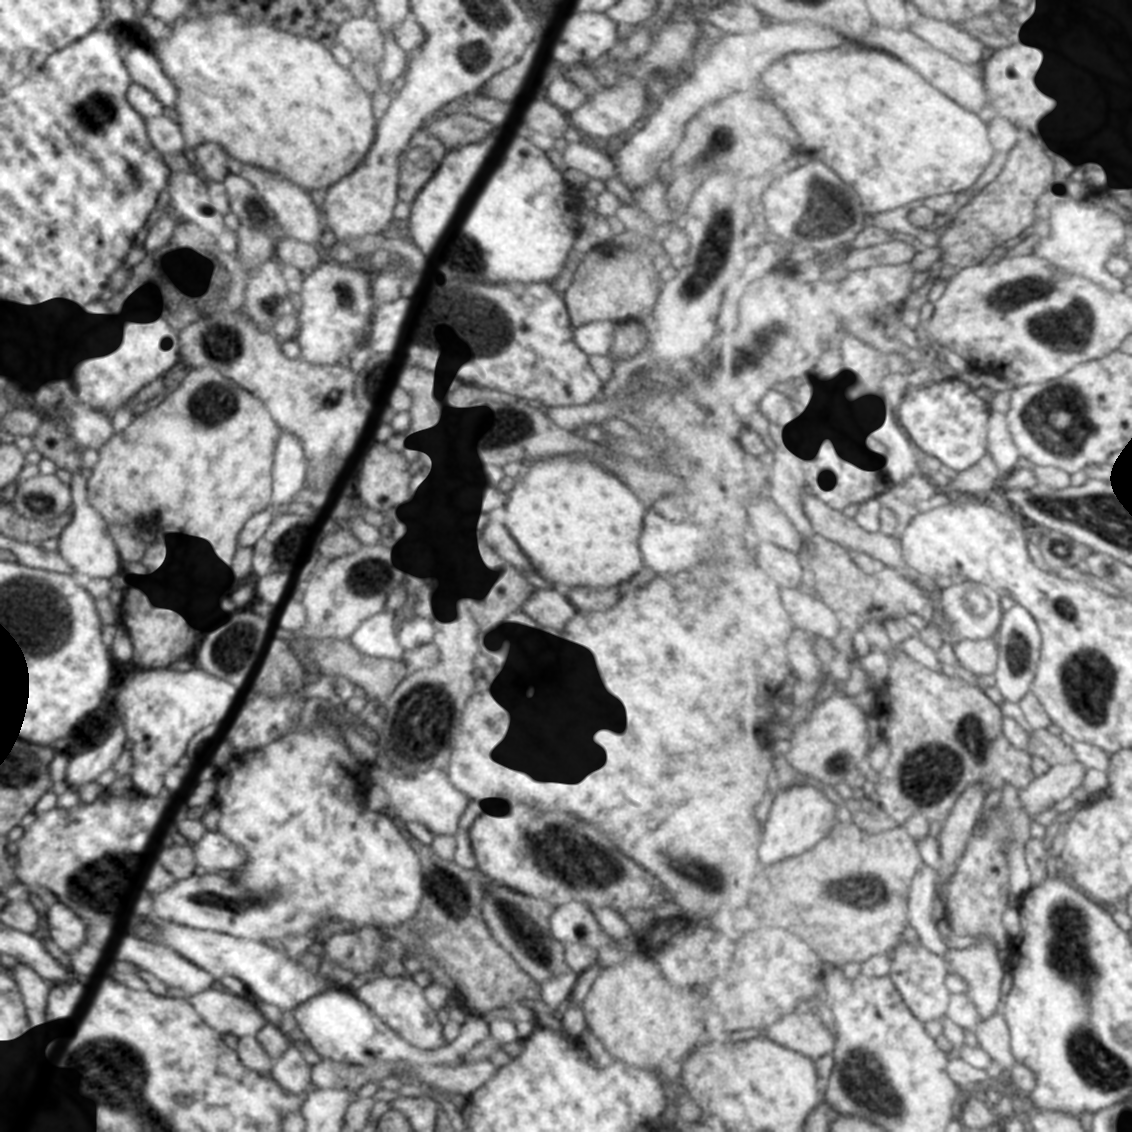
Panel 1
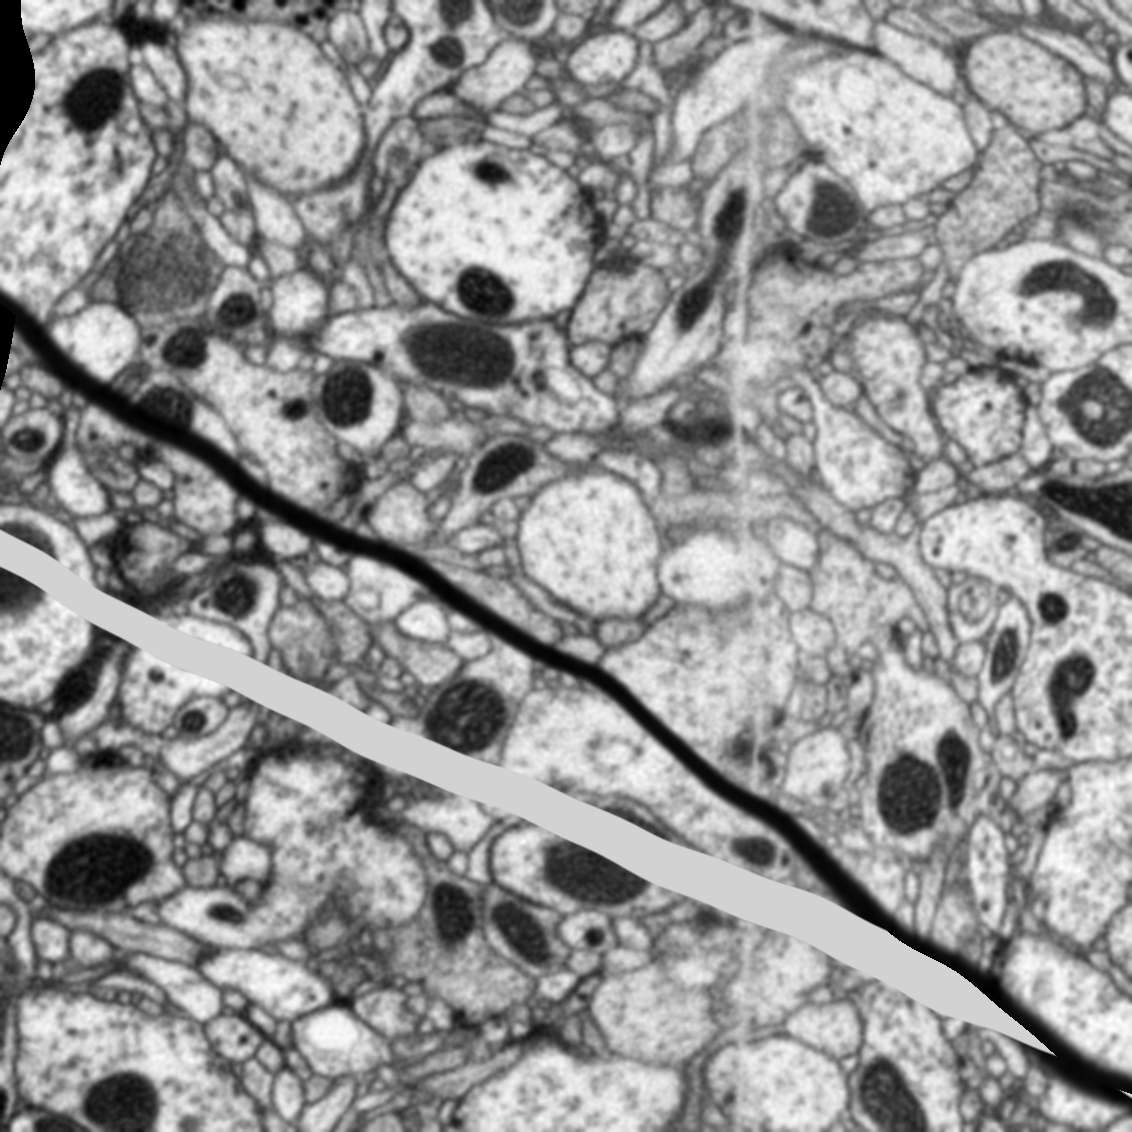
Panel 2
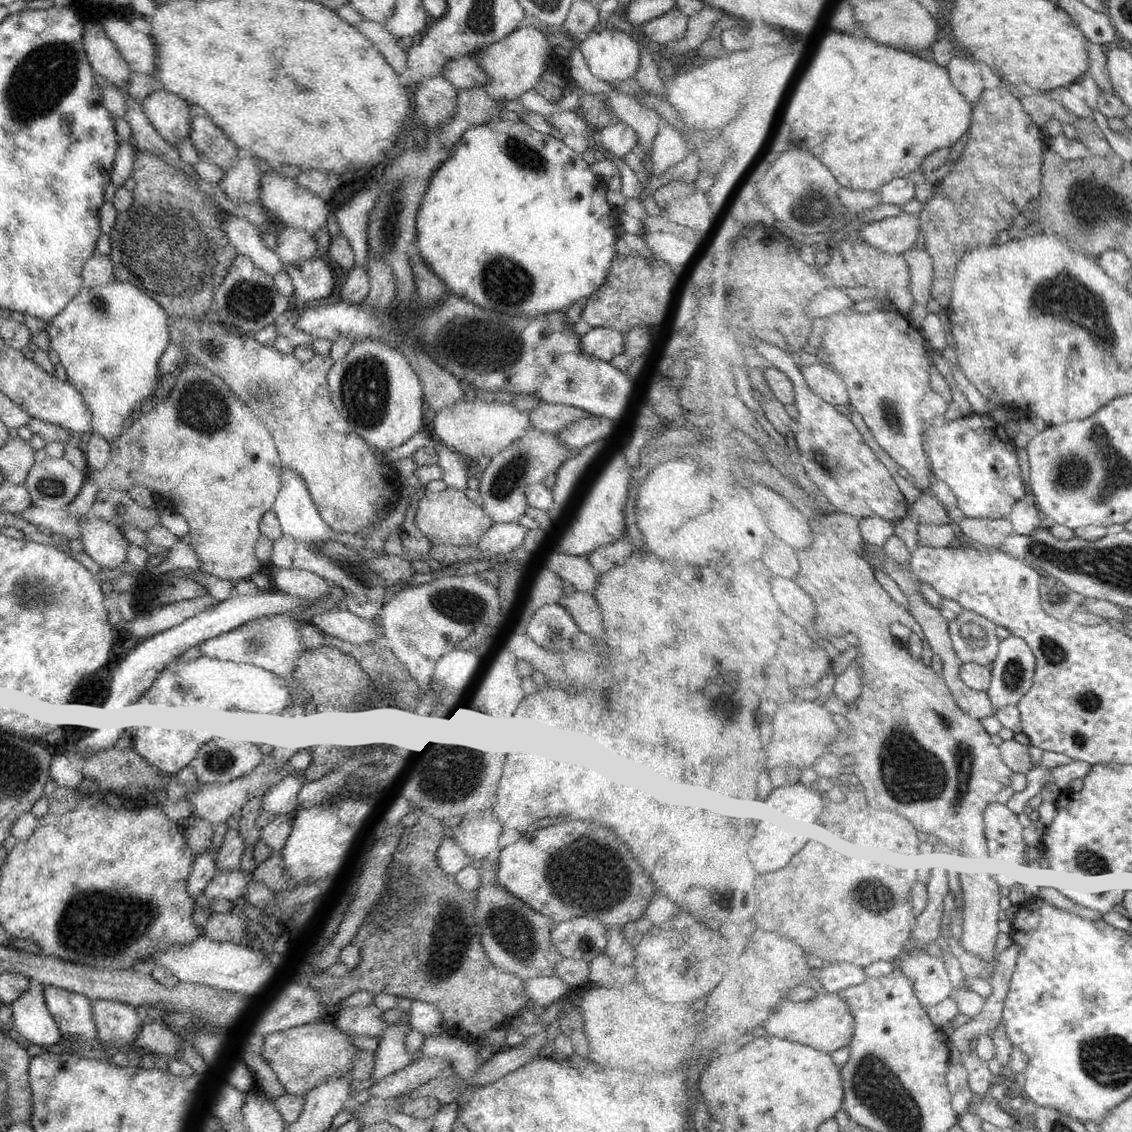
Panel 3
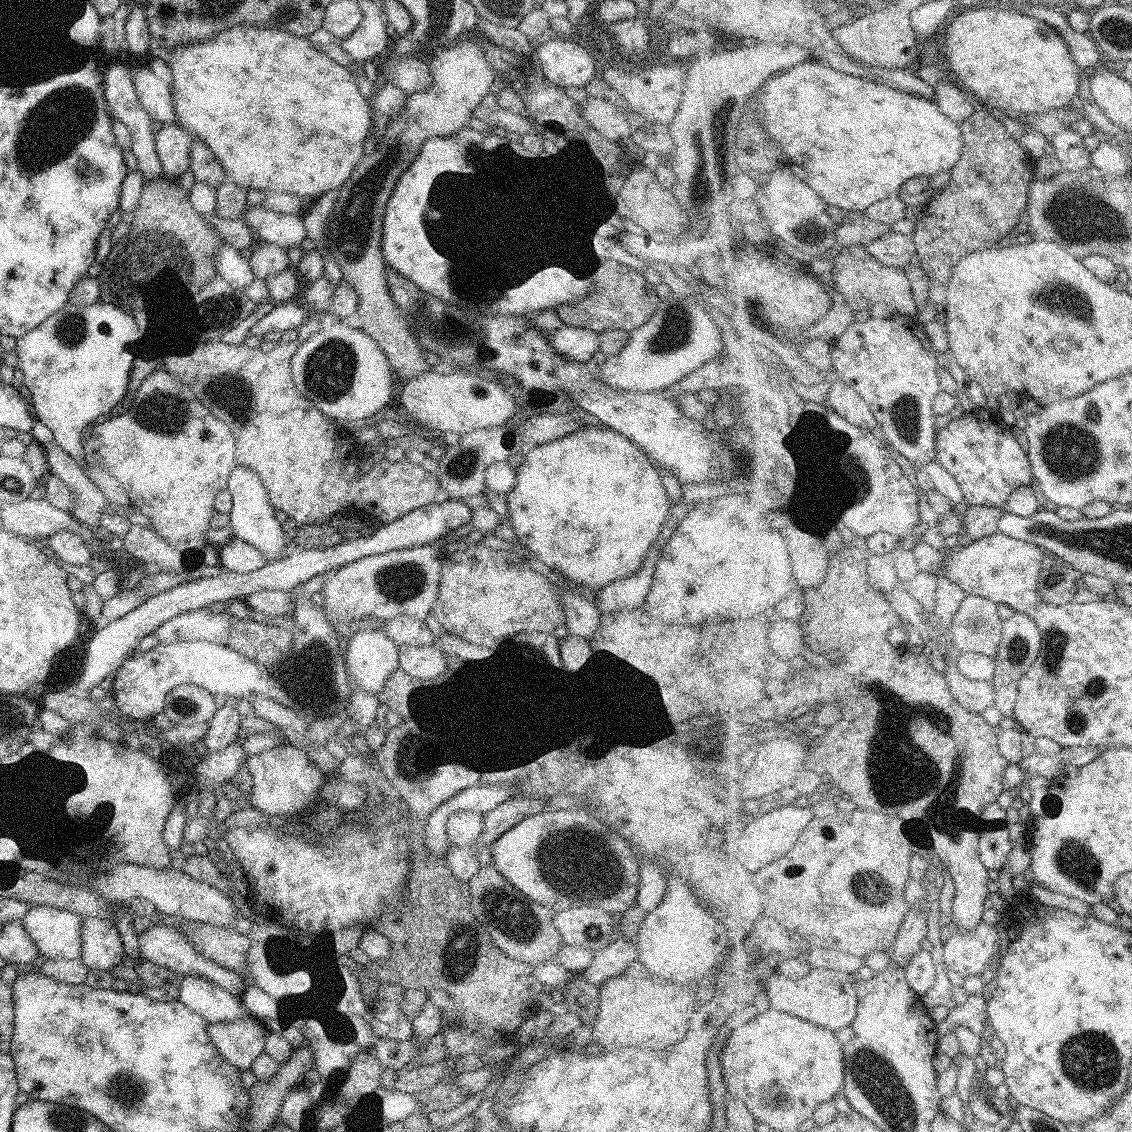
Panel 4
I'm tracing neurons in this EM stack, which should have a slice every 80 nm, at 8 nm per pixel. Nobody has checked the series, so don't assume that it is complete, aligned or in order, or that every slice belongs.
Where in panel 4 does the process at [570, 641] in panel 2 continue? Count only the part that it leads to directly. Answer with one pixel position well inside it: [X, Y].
[577, 656]

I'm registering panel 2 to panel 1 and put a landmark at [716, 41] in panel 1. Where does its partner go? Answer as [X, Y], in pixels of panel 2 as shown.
[729, 50]

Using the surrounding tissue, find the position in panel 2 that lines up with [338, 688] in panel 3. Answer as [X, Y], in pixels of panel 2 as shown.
[298, 643]

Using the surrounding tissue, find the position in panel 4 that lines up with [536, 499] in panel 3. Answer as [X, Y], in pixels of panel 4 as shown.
[497, 482]

